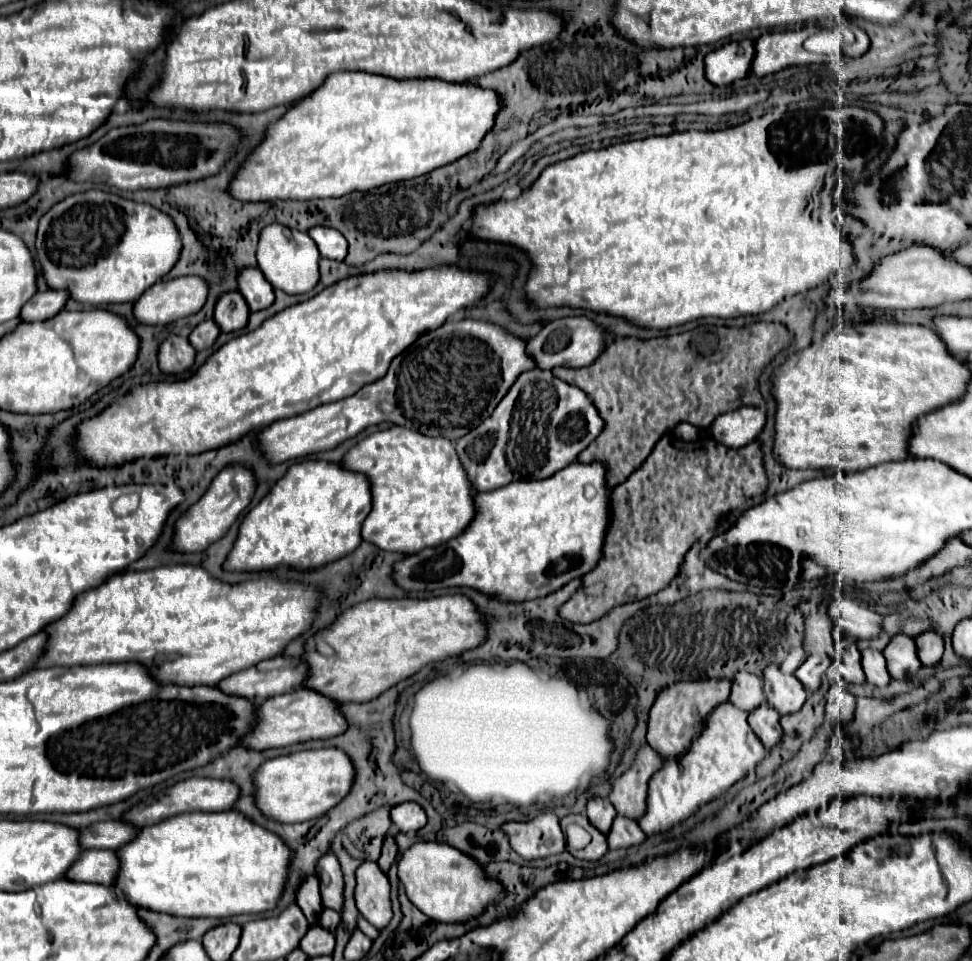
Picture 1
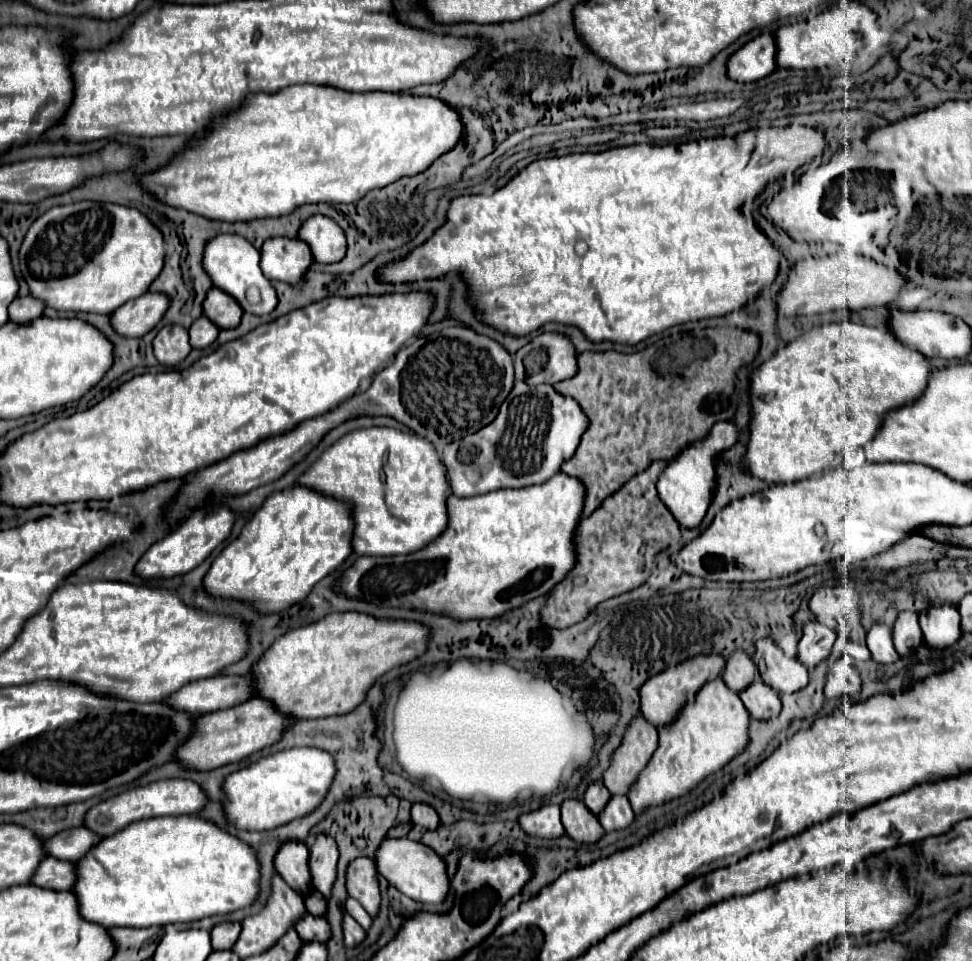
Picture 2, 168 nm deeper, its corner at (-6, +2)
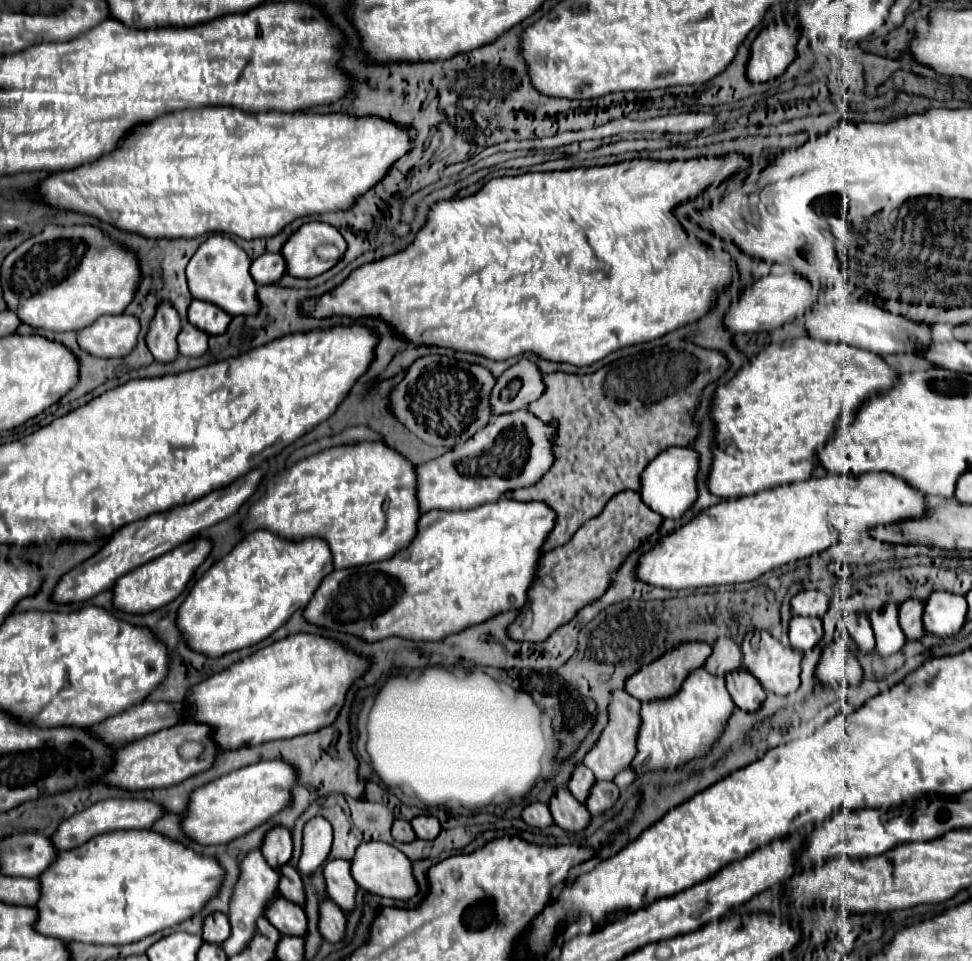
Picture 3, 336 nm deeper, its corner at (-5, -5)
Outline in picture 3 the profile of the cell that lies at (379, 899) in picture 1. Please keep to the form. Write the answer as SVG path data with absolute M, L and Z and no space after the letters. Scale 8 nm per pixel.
M331 860L325 864L325 882L329 898L343 910L355 908L357 882L351 876L349 860Z

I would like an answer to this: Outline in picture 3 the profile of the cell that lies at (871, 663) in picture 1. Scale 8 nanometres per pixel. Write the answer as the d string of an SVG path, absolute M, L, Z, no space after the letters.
M887 604L883 610L871 612L869 620L877 640L877 646L875 646L877 654L879 656L897 654L905 644L905 636L897 622L897 604Z

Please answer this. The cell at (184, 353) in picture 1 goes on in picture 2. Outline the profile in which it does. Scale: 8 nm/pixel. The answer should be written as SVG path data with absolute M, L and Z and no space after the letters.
M166 325L158 331L158 335L152 341L154 355L162 365L174 367L182 363L190 353L188 343L188 331L182 325Z

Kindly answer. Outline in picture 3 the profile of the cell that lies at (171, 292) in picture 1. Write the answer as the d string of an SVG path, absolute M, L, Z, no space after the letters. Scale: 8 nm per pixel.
M131 314L101 316L91 328L79 332L79 344L99 358L123 358L137 346L139 332L141 322Z

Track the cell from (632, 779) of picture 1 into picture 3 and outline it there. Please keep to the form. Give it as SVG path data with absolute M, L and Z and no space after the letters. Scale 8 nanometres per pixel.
M625 690L615 692L615 696L609 704L609 724L603 730L601 738L597 740L595 748L583 760L583 764L595 774L597 780L613 782L619 772L623 772L625 768L631 766L631 762L637 754L637 736L639 736L639 728L641 728L639 712L641 712L641 702L639 700L629 696Z

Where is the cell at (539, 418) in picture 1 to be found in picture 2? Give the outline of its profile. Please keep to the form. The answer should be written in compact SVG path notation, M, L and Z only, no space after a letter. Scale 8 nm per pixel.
M518 381L490 425L486 425L474 435L468 435L444 447L442 461L446 465L450 489L456 497L474 497L496 489L540 485L554 477L560 471L560 465L574 455L586 427L588 419L576 401L556 393L552 385L526 385L524 381Z

